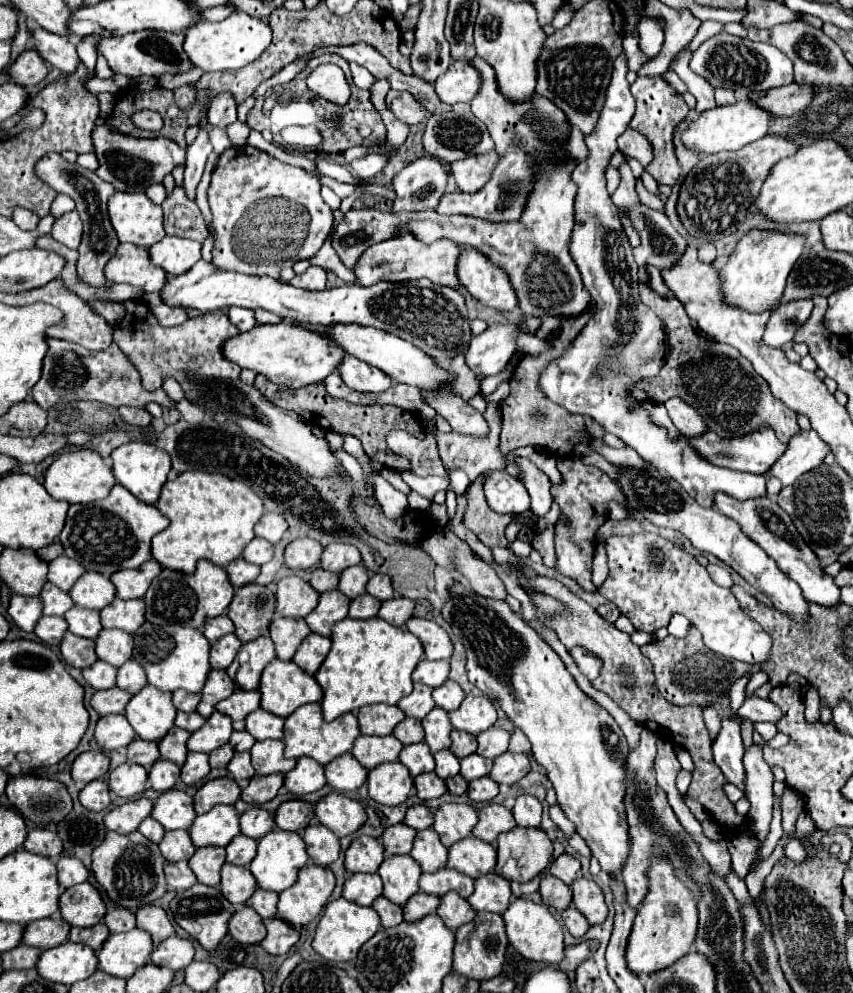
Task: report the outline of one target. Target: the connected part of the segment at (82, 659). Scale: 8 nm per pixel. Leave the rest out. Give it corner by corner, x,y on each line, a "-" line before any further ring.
72,632
64,634
64,640
60,642
60,652
62,652
62,658
68,666
74,666
80,670
98,660
96,652
94,652
94,640
76,636

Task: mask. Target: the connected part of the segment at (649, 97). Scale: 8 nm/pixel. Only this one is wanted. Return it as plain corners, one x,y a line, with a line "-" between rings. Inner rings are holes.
638,76
638,80
630,86
632,96
636,98
636,114
630,122
630,128
642,132
652,148
654,148
654,160
650,166
646,166
646,172
654,176
654,180
662,186
674,186
680,176
682,176
682,166
676,158
676,148
674,148
674,130
680,122
686,120
690,108
686,106
684,98
672,90
672,86
662,78
662,76

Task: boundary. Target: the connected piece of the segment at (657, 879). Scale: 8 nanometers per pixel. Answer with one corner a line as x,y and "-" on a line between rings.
654,850
654,862
650,862
646,878
650,878
650,890
642,900
642,906
638,906
626,950
628,968
636,974
652,974
686,956
692,950
698,928
698,904
692,892
676,878
674,866
670,866
666,858
658,858
658,850

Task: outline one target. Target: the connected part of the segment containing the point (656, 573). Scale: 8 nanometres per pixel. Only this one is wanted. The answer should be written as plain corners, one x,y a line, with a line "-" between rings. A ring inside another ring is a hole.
654,532
610,536
606,540
606,552
610,574
598,592
614,602
634,622
636,630
654,632
668,624
672,612
680,612
700,630
706,648
722,650
736,640
736,660
756,664
768,658
770,636
754,620
740,614
732,590
714,584
706,568
670,540

